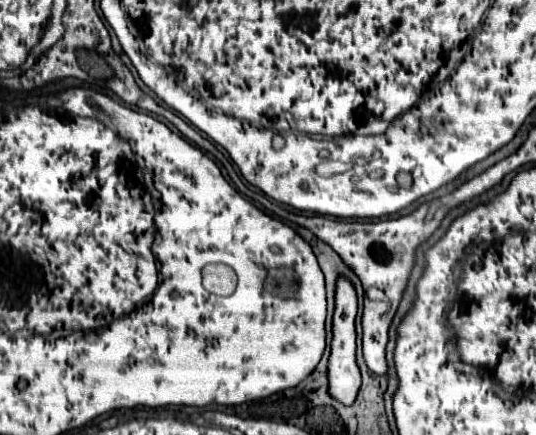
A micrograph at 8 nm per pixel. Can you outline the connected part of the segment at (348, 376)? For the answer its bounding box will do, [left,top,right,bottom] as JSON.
[329,276,361,406]

